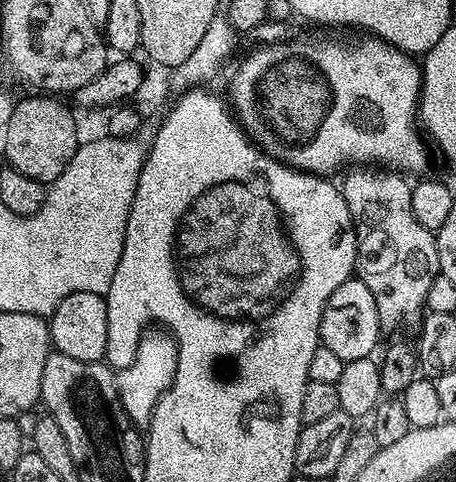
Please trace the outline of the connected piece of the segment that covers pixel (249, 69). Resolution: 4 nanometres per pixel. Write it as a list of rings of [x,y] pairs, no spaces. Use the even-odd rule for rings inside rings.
[[[359,36],[348,47],[337,40],[325,40],[323,38],[295,38],[285,42],[273,42],[260,45],[260,50],[255,50],[239,66],[239,71],[231,78],[231,98],[229,105],[239,120],[248,138],[263,151],[264,154],[274,156],[278,161],[292,166],[294,170],[302,170],[304,174],[317,174],[320,176],[334,175],[334,170],[342,171],[352,164],[370,164],[376,168],[390,168],[404,175],[422,175],[427,166],[427,146],[424,135],[417,125],[417,111],[419,108],[419,88],[423,84],[421,66],[412,55],[398,50],[393,44],[374,36]]]

